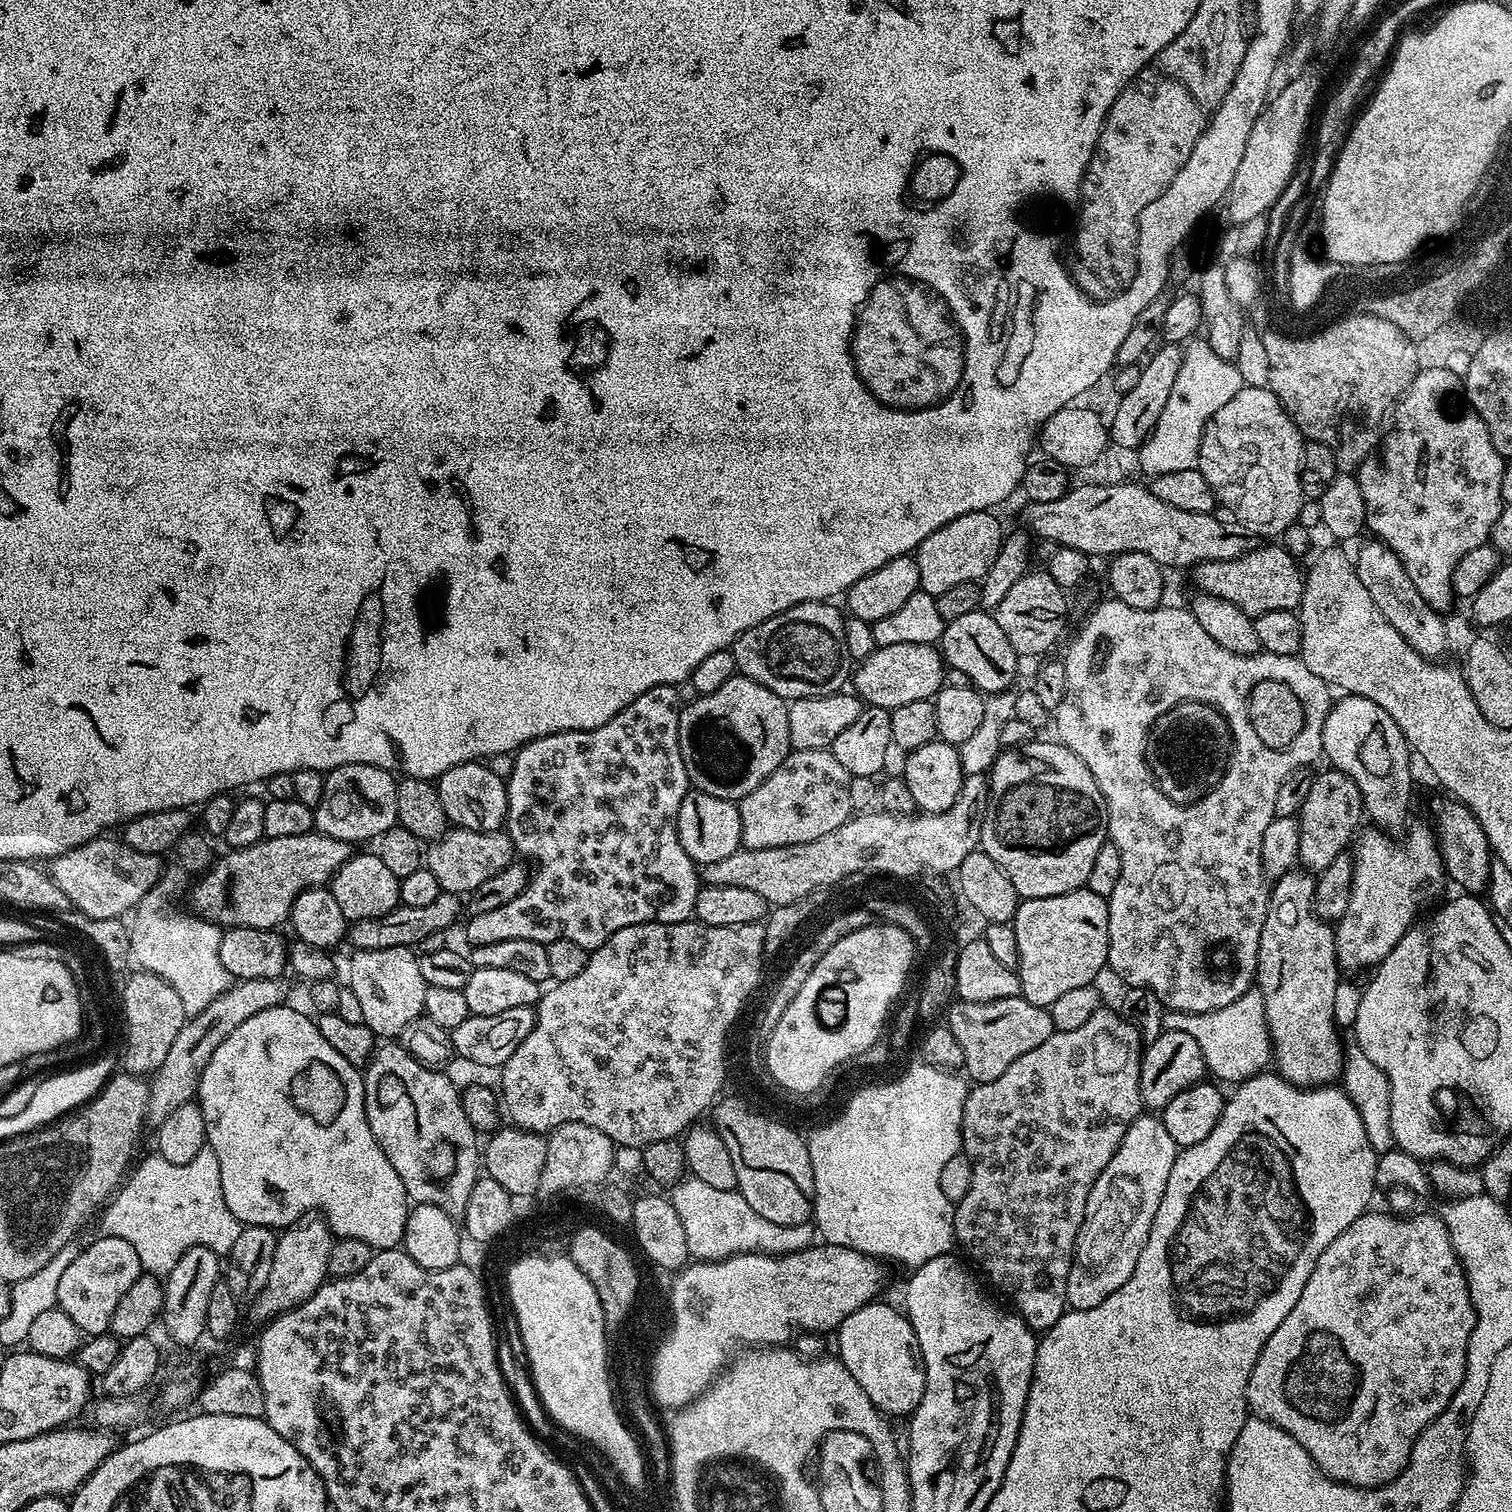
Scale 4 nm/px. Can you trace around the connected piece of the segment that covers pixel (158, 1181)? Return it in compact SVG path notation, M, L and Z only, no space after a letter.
M205 1146L198 1150L198 1154L194 1154L194 1158L190 1158L190 1162L181 1164L166 1162L166 1158L158 1154L152 1154L138 1164L131 1169L123 1186L101 1211L100 1236L118 1237L128 1242L134 1247L134 1254L138 1254L141 1269L157 1278L168 1277L170 1270L178 1266L178 1258L182 1258L182 1254L194 1246L206 1246L217 1254L230 1251L242 1225L238 1218L234 1218L234 1214L230 1214L226 1198L222 1198L222 1178L218 1170L218 1158L212 1148Z

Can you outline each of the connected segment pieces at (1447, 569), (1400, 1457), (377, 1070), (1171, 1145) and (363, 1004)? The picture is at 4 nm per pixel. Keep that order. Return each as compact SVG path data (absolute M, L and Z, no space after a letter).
M1421 367L1403 396L1396 401L1395 412L1396 429L1383 437L1379 449L1381 464L1376 458L1369 458L1355 473L1366 502L1364 523L1377 541L1383 541L1398 556L1418 594L1434 611L1444 614L1454 601L1454 566L1458 566L1474 546L1489 543L1492 527L1505 506L1500 491L1506 460L1494 450L1494 442L1490 442L1482 418L1466 403L1461 377L1448 368Z
M1365 1212L1350 1222L1350 1226L1346 1226L1346 1230L1342 1230L1342 1234L1338 1234L1338 1238L1334 1238L1326 1250L1322 1250L1314 1270L1310 1270L1310 1278L1306 1278L1306 1286L1302 1286L1302 1298L1294 1302L1294 1310L1282 1318L1282 1326L1278 1326L1278 1330L1270 1334L1266 1346L1262 1346L1262 1354L1258 1354L1258 1362L1254 1362L1248 1383L1248 1407L1259 1419L1268 1420L1274 1426L1286 1430L1286 1434L1294 1437L1306 1450L1306 1454L1312 1456L1313 1462L1332 1480L1353 1484L1356 1488L1381 1488L1402 1474L1414 1450L1414 1442L1422 1430L1434 1422L1434 1418L1438 1418L1446 1406L1450 1406L1454 1394L1462 1386L1470 1334L1476 1325L1476 1311L1470 1298L1468 1276L1439 1215L1403 1216L1384 1212Z
M384 1042L372 1053L372 1059L368 1061L362 1072L364 1078L364 1109L366 1110L366 1122L370 1122L370 1134L382 1146L382 1154L390 1158L390 1166L398 1170L398 1178L402 1178L402 1186L406 1190L409 1201L413 1205L425 1204L426 1206L438 1206L446 1210L453 1218L463 1217L466 1210L466 1202L470 1202L470 1190L474 1190L477 1180L482 1176L482 1144L476 1141L477 1127L470 1122L470 1118L464 1110L464 1101L462 1099L461 1089L452 1085L452 1080L443 1071L435 1068L428 1068L425 1064L420 1064L411 1056L405 1048L401 1048L399 1043Z
M1142 1114L1133 1122L1130 1130L1126 1130L1122 1146L1118 1146L1114 1158L1106 1162L1106 1170L1098 1174L1086 1202L1086 1214L1078 1230L1076 1249L1072 1252L1072 1265L1068 1271L1068 1304L1073 1309L1093 1308L1098 1306L1098 1302L1106 1302L1106 1298L1110 1298L1110 1294L1114 1294L1114 1290L1118 1290L1118 1286L1122 1286L1122 1282L1134 1274L1138 1254L1142 1254L1154 1214L1158 1214L1158 1202L1162 1202L1166 1178L1170 1178L1170 1170L1174 1170L1177 1151L1174 1138L1170 1138L1159 1115Z
M390 946L390 950L356 950L348 960L346 986L354 990L364 1024L377 1038L396 1038L410 1022L424 1014L428 983L422 978L420 956L412 948Z

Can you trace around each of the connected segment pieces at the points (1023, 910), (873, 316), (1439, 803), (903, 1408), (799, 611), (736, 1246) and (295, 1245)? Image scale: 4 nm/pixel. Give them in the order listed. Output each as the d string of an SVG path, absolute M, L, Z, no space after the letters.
M1086 886L1050 898L1021 899L1010 925L1018 942L1020 995L1026 1002L1034 1002L1034 1006L1051 1009L1053 1002L1062 998L1062 994L1078 990L1078 986L1092 984L1095 976L1105 971L1108 962L1108 901Z
M881 278L868 293L868 301L858 313L858 319L852 334L852 361L856 367L856 373L862 378L864 385L886 406L891 408L906 408L909 410L923 410L932 408L936 404L941 404L944 399L958 386L958 382L964 373L964 338L960 335L956 321L952 318L952 313L948 311L947 304L932 291L931 288L924 287L914 280L907 278Z
M1436 796L1432 800L1432 816L1436 819L1434 831L1440 846L1440 857L1449 881L1460 887L1464 894L1480 894L1487 889L1491 878L1491 864L1494 853L1488 847L1488 839L1474 814L1465 804L1455 798Z
M873 1302L854 1310L854 1314L835 1329L838 1358L846 1370L854 1374L854 1382L866 1390L866 1398L870 1398L880 1412L889 1418L908 1418L922 1402L926 1386L924 1359L907 1315L899 1307L880 1303Z
M811 600L743 632L730 649L736 659L737 673L749 676L754 682L766 686L766 690L774 690L774 694L789 702L841 691L850 680L850 657L846 650L845 617L840 616L834 605L832 602Z
M685 1178L671 1189L670 1199L674 1210L678 1210L678 1218L682 1222L682 1230L686 1230L686 1246L689 1257L693 1261L725 1260L731 1256L737 1256L743 1252L764 1252L768 1256L785 1256L788 1252L800 1252L803 1248L810 1248L814 1243L811 1223L798 1226L778 1226L778 1222L770 1222L757 1214L750 1202L742 1198L739 1190L717 1190L716 1187L695 1178Z
M305 1218L283 1229L276 1237L274 1262L270 1262L270 1278L266 1278L266 1286L251 1301L253 1318L259 1322L273 1320L313 1296L329 1279L328 1263L333 1243L332 1230L324 1218Z

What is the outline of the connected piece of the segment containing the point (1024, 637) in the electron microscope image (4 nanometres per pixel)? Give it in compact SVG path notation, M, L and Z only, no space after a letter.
M1029 570L1010 586L1006 598L994 609L994 615L998 626L1002 626L1002 634L1010 638L1010 646L1014 646L1017 657L1043 657L1048 654L1043 652L1050 651L1059 642L1068 624L1068 600L1064 596L1067 596L1065 589L1060 588L1046 570Z

